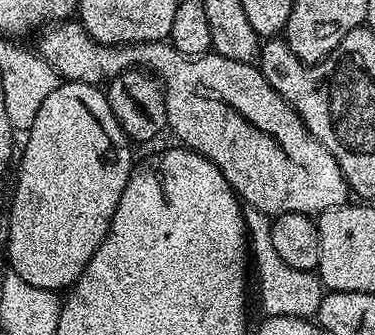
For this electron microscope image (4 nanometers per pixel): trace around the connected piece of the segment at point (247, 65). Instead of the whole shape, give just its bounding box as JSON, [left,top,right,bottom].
[36,19,352,219]

